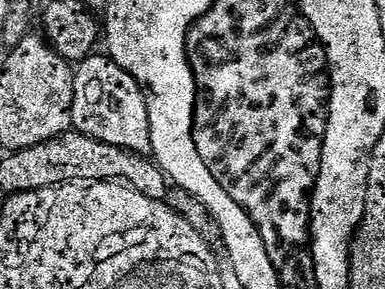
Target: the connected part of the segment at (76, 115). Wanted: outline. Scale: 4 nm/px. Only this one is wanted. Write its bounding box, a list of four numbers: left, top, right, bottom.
[72,53,153,155]

